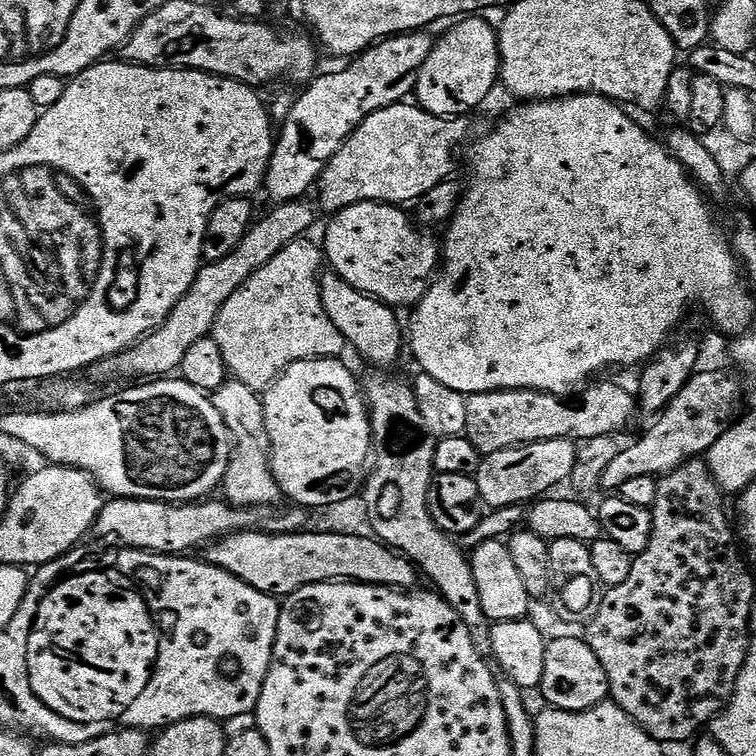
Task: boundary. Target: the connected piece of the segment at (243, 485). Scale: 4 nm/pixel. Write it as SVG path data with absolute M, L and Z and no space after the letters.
M235 378L229 379L210 398L214 402L214 410L222 414L228 432L232 436L232 461L224 475L222 485L223 499L234 508L249 510L268 510L271 504L282 500L278 482L272 473L272 451L270 450L270 434L266 430L266 410L261 393L257 389L246 386Z

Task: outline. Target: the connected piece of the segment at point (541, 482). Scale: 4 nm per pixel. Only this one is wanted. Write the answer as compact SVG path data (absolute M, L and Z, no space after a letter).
M569 439L547 440L495 452L480 461L474 477L478 494L482 494L485 505L492 510L539 501L545 494L551 493L548 492L551 488L558 487L563 480L565 483L571 477L577 459L577 445Z

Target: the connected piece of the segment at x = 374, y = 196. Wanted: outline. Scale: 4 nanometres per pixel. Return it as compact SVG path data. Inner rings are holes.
M401 102L370 114L320 176L321 206L335 214L362 202L408 206L422 199L455 173L456 151L468 136L468 122L435 116L415 102Z

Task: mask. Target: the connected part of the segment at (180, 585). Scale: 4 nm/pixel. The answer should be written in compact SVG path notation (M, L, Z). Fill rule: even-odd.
M145 552L142 556L122 556L118 553L118 557L120 557L120 568L128 568L128 572L132 572L132 568L136 568L136 576L144 576L144 580L148 580L148 584L152 584L152 588L156 588L156 608L160 608L160 620L164 620L164 656L160 656L160 672L156 672L156 684L152 684L152 692L148 692L148 696L144 696L144 700L140 700L140 704L136 704L136 708L132 708L132 712L128 712L128 723L124 728L128 730L153 730L152 728L163 730L172 724L189 720L195 716L229 722L228 720L236 720L239 716L246 715L247 712L248 715L255 713L256 703L262 694L262 686L266 682L268 671L272 665L272 651L278 630L281 601L277 597L262 594L262 590L254 590L254 586L242 582L226 570L215 568L214 565L203 559L200 559L201 561L188 560L192 558L184 554L153 554L151 552Z

